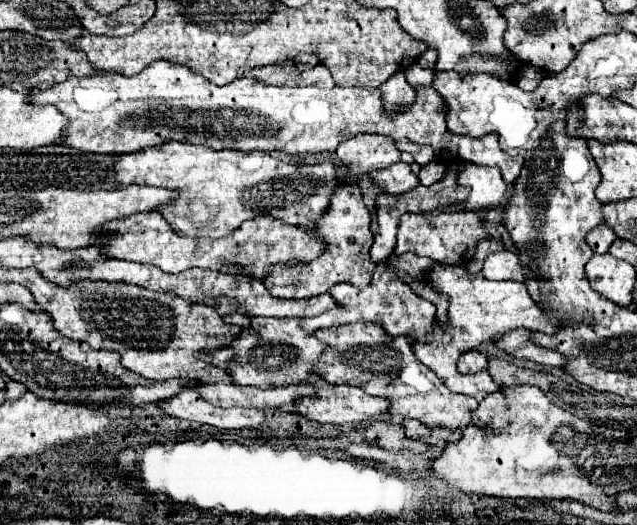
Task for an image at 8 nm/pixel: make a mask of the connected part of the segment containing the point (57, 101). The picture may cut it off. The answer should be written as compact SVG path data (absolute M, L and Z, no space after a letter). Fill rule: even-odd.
M157 61L143 69L135 77L125 77L117 73L99 73L93 77L71 77L63 83L53 85L47 91L29 97L35 105L55 105L61 113L67 115L67 125L63 131L61 145L75 147L83 153L133 153L145 147L161 145L165 139L187 141L193 145L207 145L211 149L239 149L239 151L285 151L291 155L305 155L305 153L321 153L321 151L335 151L337 145L345 139L351 139L357 133L379 133L389 135L395 141L407 137L419 145L431 145L435 155L457 155L465 161L477 165L497 165L501 169L503 181L509 185L517 179L523 159L511 157L499 149L495 135L485 137L467 137L467 135L453 135L447 131L445 115L443 115L443 97L433 87L417 87L415 101L405 105L395 115L385 111L381 93L377 89L363 89L363 87L271 87L257 83L257 79L241 77L231 81L229 85L217 87L203 79L201 75L191 73L187 67L171 65L167 61Z

